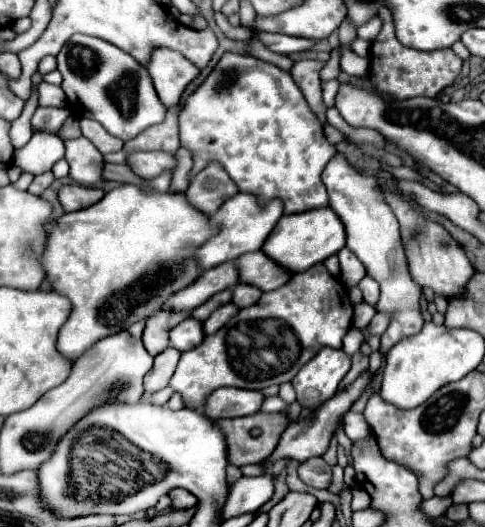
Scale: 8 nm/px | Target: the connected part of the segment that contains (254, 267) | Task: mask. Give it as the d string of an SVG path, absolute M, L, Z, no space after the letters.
M261 250L239 256L235 260L235 266L239 272L239 284L251 284L251 286L259 288L261 292L275 290L291 278L291 274L287 270L279 268Z

